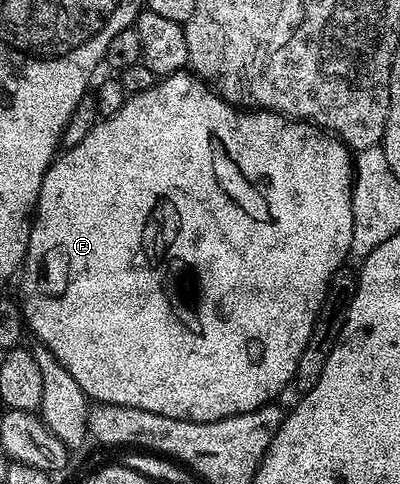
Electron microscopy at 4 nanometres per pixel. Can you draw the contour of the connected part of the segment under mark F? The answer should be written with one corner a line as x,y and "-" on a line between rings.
181,71
172,73
169,77
162,77
155,85
151,85
146,91
133,93
125,100
124,105
114,115
97,120
95,127
74,147
64,149
46,171
42,179
42,187
38,191
38,199
34,216
32,218
32,230
30,231
30,243
28,254
24,257
22,276
20,281
20,295
18,302
23,313
23,322
29,334
33,333
35,340
45,345
54,353
62,367
74,377
75,382
81,387
86,397
93,402
102,405
117,405
118,407
138,407
142,411
154,411
154,415
166,415
170,419
186,419
187,421
217,421
234,415
252,413
261,409
263,405
275,402
276,396
287,385
293,384
298,367
298,359
302,359
302,351
312,334
312,328
316,322
316,316
326,304
328,287
332,284
332,276
349,260
352,247
352,232
354,231
354,215
352,214
352,178
354,176
354,157
347,145
339,137
320,128
319,125
310,125
306,121
297,121
291,117
283,117
281,113
269,113
267,111
245,111
237,106
223,101
215,89
204,84
195,73

